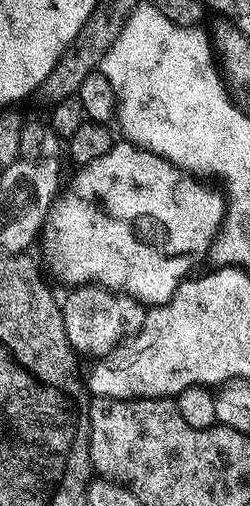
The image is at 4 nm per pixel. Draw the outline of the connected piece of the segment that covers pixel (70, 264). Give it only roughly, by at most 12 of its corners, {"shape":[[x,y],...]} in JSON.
{"shape":[[125,140],[54,199],[63,276],[163,306],[226,221]]}

